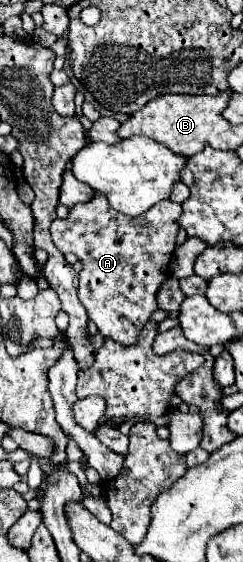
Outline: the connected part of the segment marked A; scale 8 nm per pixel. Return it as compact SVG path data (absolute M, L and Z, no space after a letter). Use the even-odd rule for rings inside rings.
M94 194L88 204L76 204L66 218L52 222L50 232L56 248L62 254L76 254L82 262L78 298L104 338L112 338L122 346L136 346L144 322L158 310L156 292L170 276L180 214L180 204L162 200L140 218L128 218L112 210L104 194Z

